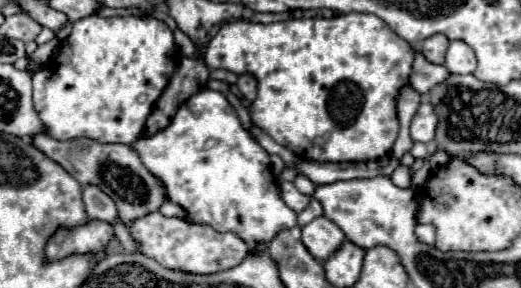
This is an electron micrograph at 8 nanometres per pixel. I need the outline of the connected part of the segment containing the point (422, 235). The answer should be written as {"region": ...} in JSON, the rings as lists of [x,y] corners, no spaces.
{"region":[[[419,224],[415,228],[415,234],[417,234],[417,240],[425,242],[427,246],[431,246],[435,242],[435,228],[429,226],[429,224]]]}

